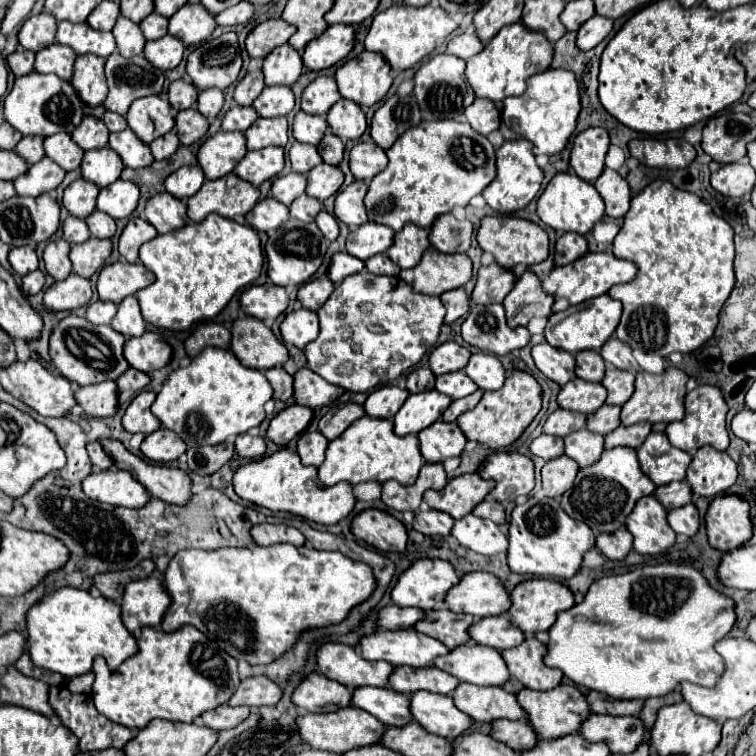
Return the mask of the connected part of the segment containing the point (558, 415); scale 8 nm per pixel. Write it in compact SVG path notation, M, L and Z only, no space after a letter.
M556 409L544 423L544 433L548 435L558 435L558 437L566 437L572 431L582 429L586 423L586 415L576 413L576 411L564 411L564 409Z

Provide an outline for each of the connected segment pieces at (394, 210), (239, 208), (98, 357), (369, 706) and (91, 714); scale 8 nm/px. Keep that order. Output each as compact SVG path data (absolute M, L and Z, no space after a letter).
M448 119L422 121L398 137L386 155L388 167L370 181L364 203L370 221L392 227L394 231L406 223L430 227L436 217L450 213L456 205L466 207L496 177L492 143L480 133L474 133L468 123Z
M224 177L206 181L206 185L202 185L202 189L192 199L186 199L188 217L192 221L202 221L208 213L218 213L222 217L234 219L238 215L246 215L256 205L258 195L258 187L242 179L238 179L234 187L226 187Z
M68 315L56 325L50 335L50 359L58 367L60 375L76 385L114 381L128 369L128 363L122 355L122 345L124 337L110 325L92 325L84 317Z
M358 687L352 691L352 705L368 711L384 725L406 725L408 721L412 721L408 703L408 695L402 695L390 687Z
M64 685L50 687L48 703L54 709L54 715L78 737L78 749L86 749L86 751L108 749L108 747L122 749L136 735L134 729L126 729L122 725L114 725L110 719L102 717L98 713L98 709L94 709L94 701L90 701L90 695L74 695Z

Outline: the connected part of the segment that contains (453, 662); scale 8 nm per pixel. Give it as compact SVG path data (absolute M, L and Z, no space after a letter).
M470 641L470 645L458 645L458 649L452 649L446 657L438 657L434 665L460 681L474 685L498 687L510 677L500 651L474 641Z

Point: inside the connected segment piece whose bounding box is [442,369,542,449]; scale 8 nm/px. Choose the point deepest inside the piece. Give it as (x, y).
(499, 419)

